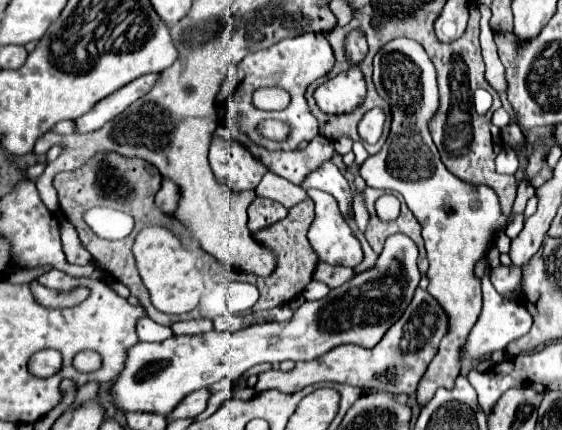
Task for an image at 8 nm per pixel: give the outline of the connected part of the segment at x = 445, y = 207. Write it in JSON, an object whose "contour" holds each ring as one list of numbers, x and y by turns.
{"contour":[[395,38,389,44,385,44,373,58,373,84,377,88,377,94,391,106,391,132,383,148,375,154,369,156,361,164,361,176,371,188,383,188,391,192,399,192,409,210,417,216,419,224,423,226,423,240,427,248,427,258,429,258,429,294,441,304,449,318,449,328,447,334,443,336,439,344,437,356,431,360,427,372,423,374,419,388,417,388,417,402,425,406,429,402,429,396,437,392,437,388,451,388,455,378,459,376,461,368,461,352,465,346,465,338,469,336,473,324,477,322,477,316,481,314,481,284,473,274,475,262,487,252,487,244,491,242,493,234,503,230,503,214,501,206,497,200,497,194,487,188,487,186,473,186,473,184,463,184,457,176,453,176,445,164,439,158,439,152,433,144,431,132,429,132,429,122,433,120,437,108,439,108,439,90,437,90,437,76,435,76,435,66,429,60,427,52,423,50,421,44,409,38]]}

